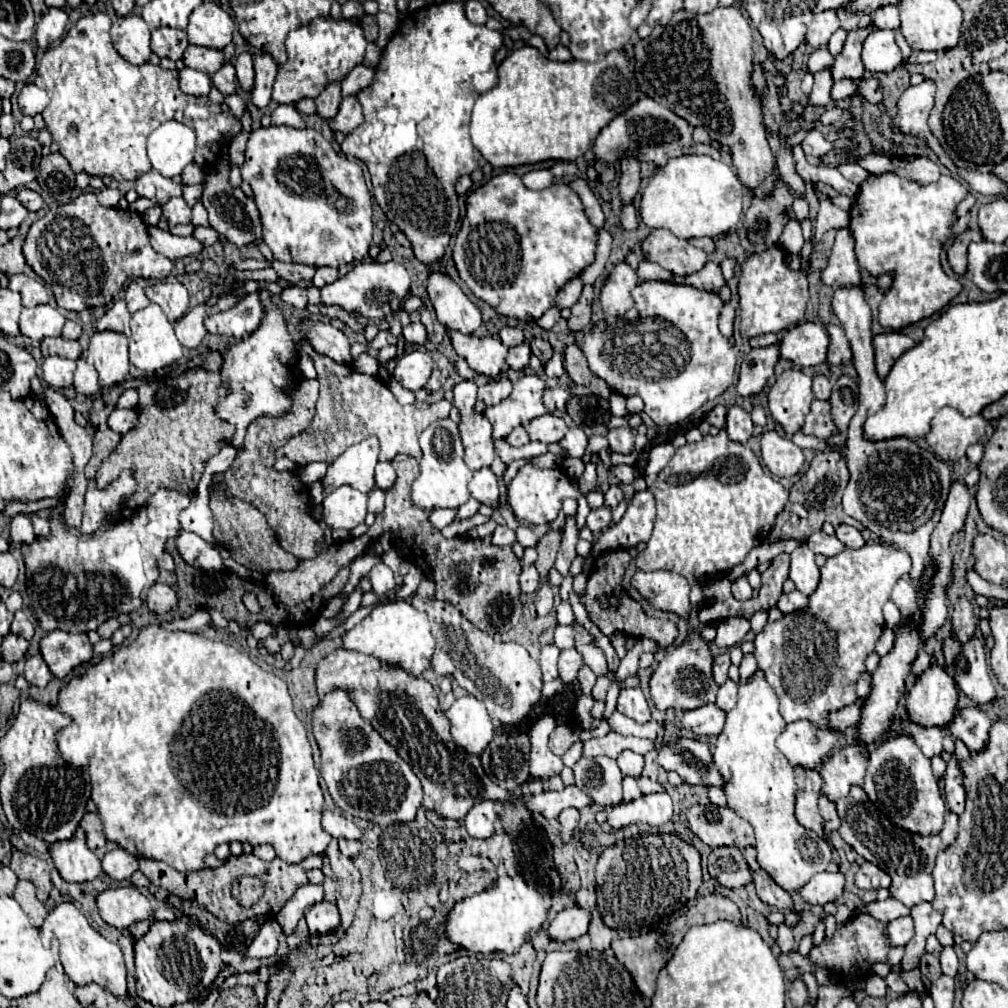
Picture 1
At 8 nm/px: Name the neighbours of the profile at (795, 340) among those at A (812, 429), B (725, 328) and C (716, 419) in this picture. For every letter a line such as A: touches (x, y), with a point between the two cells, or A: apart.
A: apart
B: apart
C: apart

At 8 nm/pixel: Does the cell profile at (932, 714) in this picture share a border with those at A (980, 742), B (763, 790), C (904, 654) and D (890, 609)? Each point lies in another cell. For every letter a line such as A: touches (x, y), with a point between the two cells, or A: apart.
A: touches (952, 720)
B: apart
C: touches (903, 696)
D: apart

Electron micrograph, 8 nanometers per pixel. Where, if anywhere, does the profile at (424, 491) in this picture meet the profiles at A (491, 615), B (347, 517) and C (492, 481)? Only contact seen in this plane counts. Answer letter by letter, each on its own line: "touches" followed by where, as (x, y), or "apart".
A: touches (410, 491)
B: apart
C: touches (468, 484)

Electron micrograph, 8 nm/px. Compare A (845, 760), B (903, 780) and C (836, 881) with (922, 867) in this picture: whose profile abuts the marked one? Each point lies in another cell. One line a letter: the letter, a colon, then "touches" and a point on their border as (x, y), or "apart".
A: touches (848, 792)
B: touches (901, 827)
C: apart

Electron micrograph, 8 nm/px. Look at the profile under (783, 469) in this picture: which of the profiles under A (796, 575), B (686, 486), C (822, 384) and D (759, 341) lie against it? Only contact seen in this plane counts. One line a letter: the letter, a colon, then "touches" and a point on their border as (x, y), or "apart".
A: apart
B: touches (775, 476)
C: apart
D: apart

